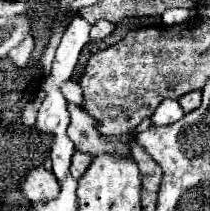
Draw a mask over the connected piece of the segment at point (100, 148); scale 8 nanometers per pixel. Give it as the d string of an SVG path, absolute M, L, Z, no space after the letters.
M70 104L68 112L72 116L72 122L68 126L68 136L74 142L78 152L84 152L90 156L100 156L100 154L112 154L122 158L130 156L130 142L106 140L98 132L98 120L94 120L86 110Z

